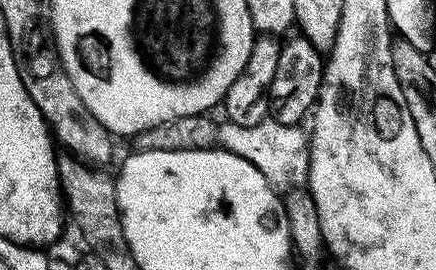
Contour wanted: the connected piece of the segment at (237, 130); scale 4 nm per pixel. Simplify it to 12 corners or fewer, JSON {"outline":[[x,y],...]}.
{"outline":[[271,117],[219,124],[223,150],[268,183],[308,182],[310,135]]}

